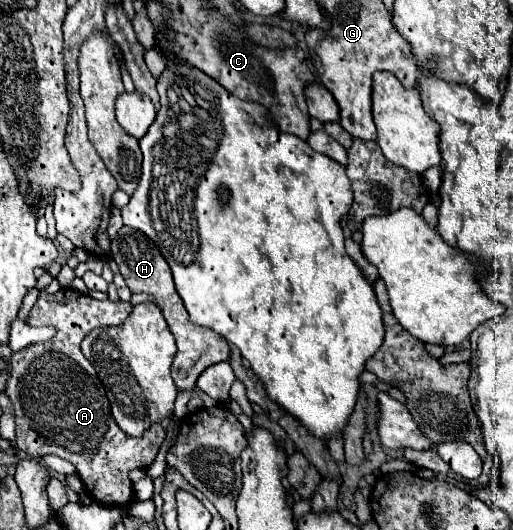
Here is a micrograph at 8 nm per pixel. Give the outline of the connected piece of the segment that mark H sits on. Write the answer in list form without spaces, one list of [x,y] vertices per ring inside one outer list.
[[[124,225],[118,231],[118,235],[112,239],[112,259],[118,263],[120,273],[122,273],[124,281],[132,293],[154,295],[154,299],[156,299],[158,307],[162,309],[164,319],[166,319],[166,323],[176,339],[176,345],[178,345],[178,353],[176,353],[174,363],[172,363],[172,379],[174,379],[178,391],[192,391],[198,375],[206,367],[220,363],[220,361],[226,361],[230,357],[230,345],[224,341],[224,337],[216,335],[216,331],[210,331],[210,329],[200,327],[200,325],[190,321],[188,311],[184,309],[180,295],[174,289],[172,273],[170,273],[166,259],[162,257],[158,247],[148,237],[144,237],[144,233]]]

